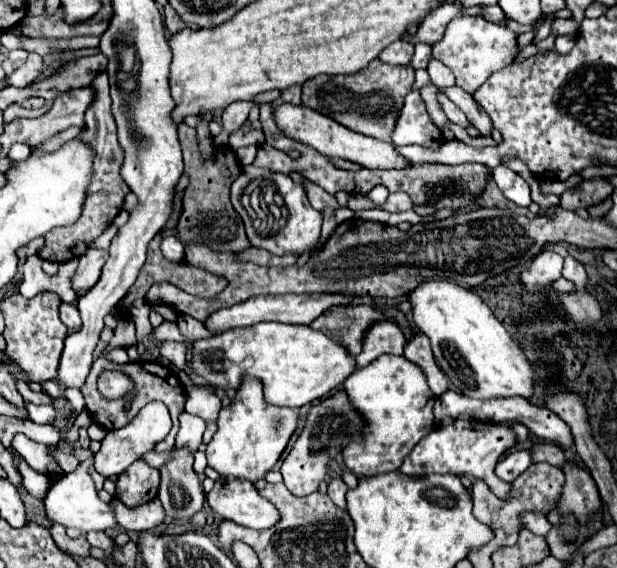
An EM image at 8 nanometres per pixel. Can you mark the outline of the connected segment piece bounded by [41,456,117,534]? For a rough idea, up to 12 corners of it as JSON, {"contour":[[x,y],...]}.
{"contour":[[94,456],[65,474],[41,502],[49,524],[113,528],[88,469]]}

